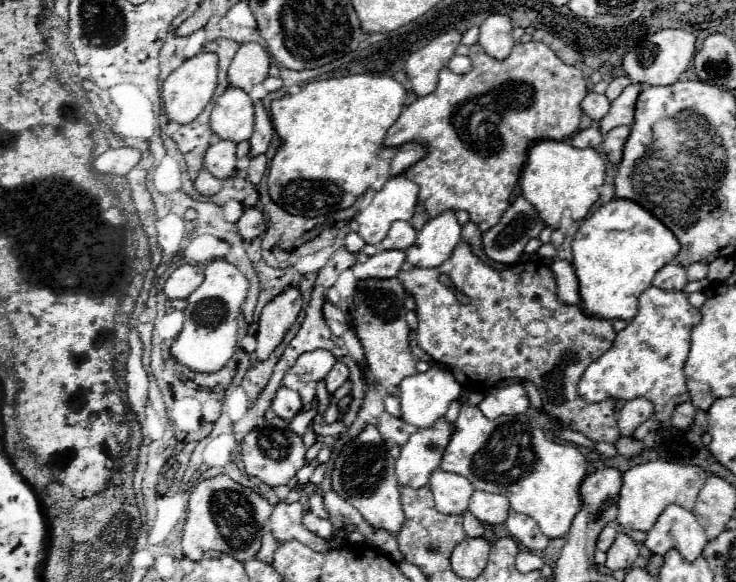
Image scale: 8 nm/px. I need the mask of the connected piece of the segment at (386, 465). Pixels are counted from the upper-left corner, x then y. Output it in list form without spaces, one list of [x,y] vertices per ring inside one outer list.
[[[366,426],[356,438],[344,444],[334,462],[330,480],[334,492],[350,502],[374,528],[384,528],[394,534],[400,530],[404,512],[400,506],[400,488],[396,482],[394,458],[390,456],[390,450],[386,448],[380,432],[374,426]]]

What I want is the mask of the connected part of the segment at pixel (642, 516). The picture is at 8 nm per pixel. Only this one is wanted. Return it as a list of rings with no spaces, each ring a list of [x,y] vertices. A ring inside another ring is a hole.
[[[664,460],[638,464],[622,474],[622,488],[618,496],[618,518],[616,520],[618,524],[626,528],[648,532],[666,506],[678,504],[686,510],[692,510],[696,496],[700,488],[704,486],[704,482],[706,482],[706,472],[700,470],[700,466],[684,466],[684,464],[664,462]]]

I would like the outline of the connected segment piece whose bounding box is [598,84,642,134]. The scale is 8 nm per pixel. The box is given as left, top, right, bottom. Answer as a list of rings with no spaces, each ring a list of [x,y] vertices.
[[[630,84],[616,100],[612,100],[608,114],[598,122],[598,128],[602,134],[608,130],[620,126],[620,124],[632,124],[634,122],[634,104],[640,94],[640,84]]]

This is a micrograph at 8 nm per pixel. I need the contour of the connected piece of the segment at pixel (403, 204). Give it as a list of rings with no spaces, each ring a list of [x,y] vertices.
[[[404,176],[388,178],[372,204],[354,216],[356,232],[366,240],[366,244],[380,244],[392,222],[412,218],[416,200],[418,186],[412,180]]]

